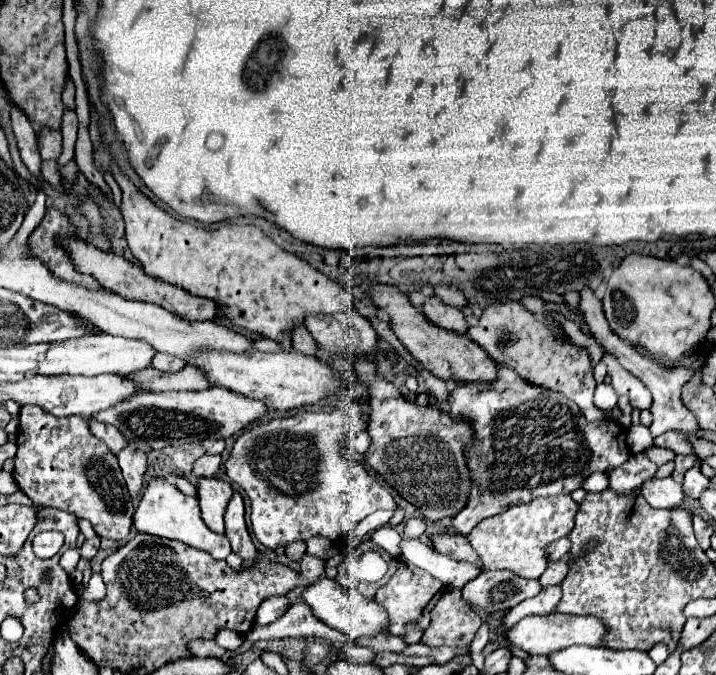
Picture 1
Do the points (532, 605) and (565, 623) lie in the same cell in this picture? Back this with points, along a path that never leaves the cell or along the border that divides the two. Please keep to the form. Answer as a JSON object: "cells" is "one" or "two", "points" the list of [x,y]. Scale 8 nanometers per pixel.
{"cells":"two","points":[[504,638],[505,635],[513,628],[513,625],[516,625],[520,620],[522,620],[522,618],[525,618],[526,616],[548,615],[557,613]]}

